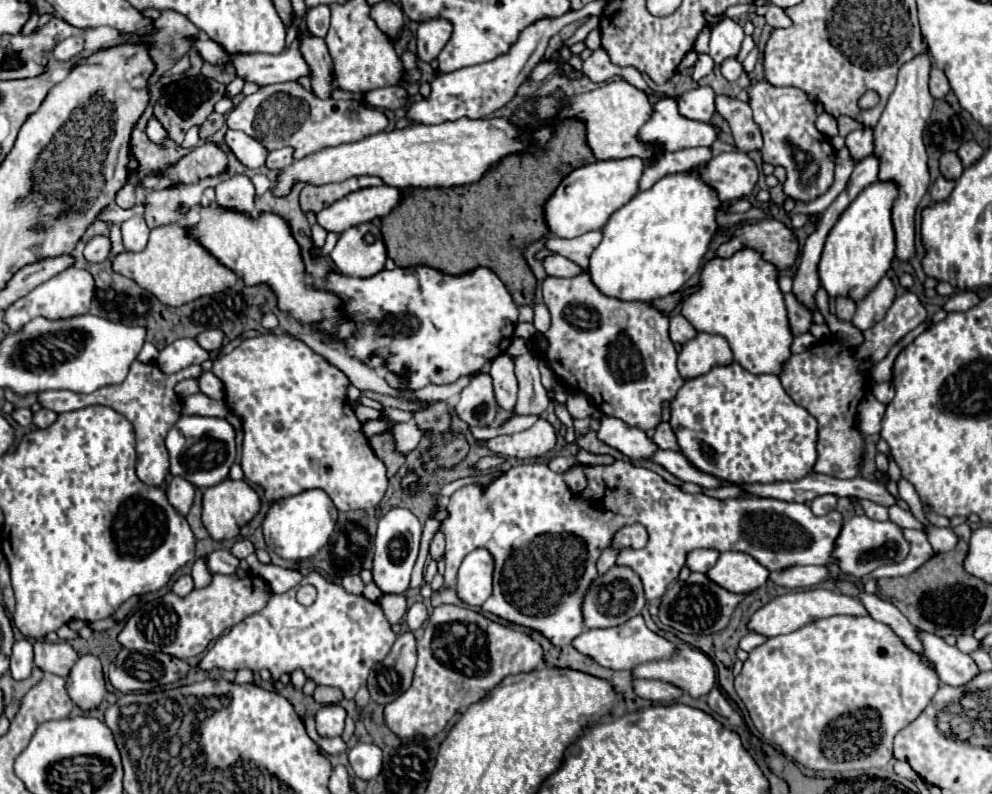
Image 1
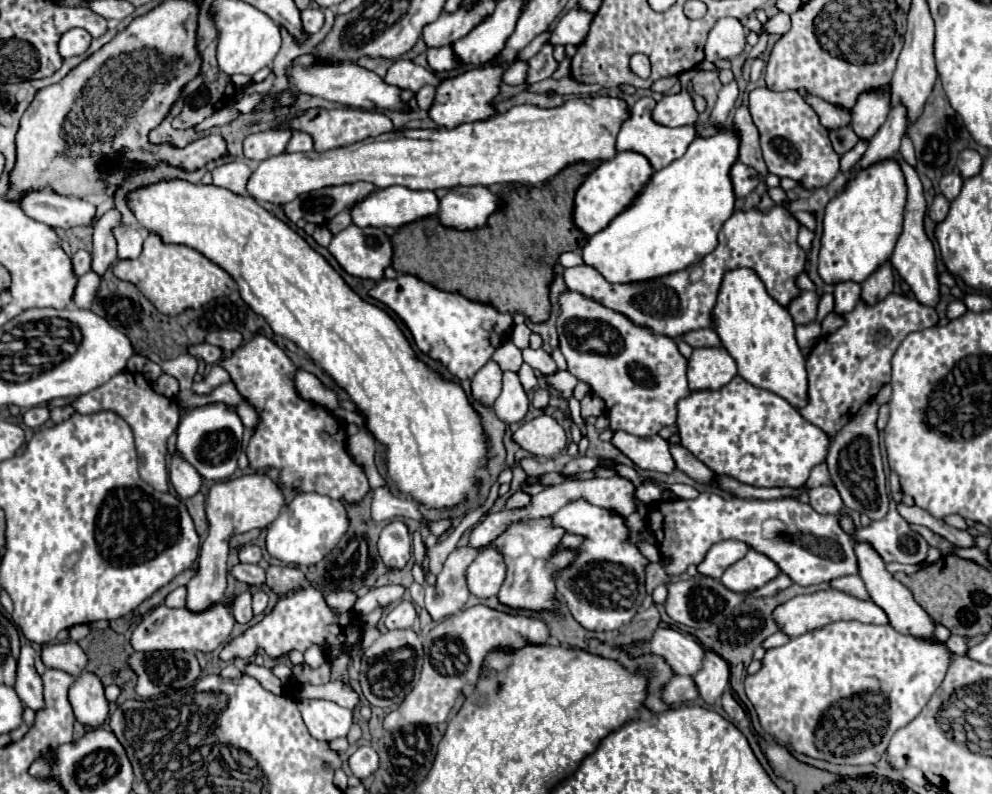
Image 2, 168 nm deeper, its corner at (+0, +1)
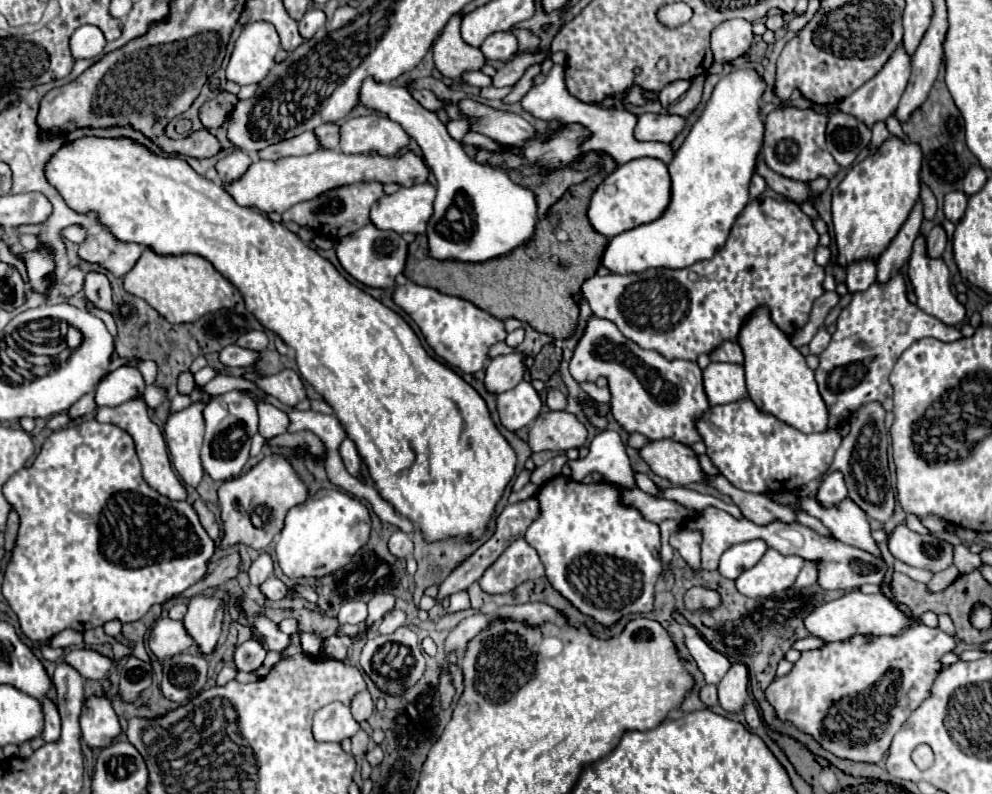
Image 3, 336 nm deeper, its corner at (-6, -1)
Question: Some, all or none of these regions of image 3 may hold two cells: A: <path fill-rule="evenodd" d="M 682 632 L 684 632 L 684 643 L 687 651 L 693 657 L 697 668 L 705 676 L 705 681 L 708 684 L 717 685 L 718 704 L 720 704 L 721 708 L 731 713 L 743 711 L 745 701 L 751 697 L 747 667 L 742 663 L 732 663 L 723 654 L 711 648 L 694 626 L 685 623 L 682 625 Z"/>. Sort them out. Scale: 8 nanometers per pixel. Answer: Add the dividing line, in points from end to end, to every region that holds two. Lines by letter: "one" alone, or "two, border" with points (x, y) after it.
A: two, border (731, 662), (724, 673), (718, 684)

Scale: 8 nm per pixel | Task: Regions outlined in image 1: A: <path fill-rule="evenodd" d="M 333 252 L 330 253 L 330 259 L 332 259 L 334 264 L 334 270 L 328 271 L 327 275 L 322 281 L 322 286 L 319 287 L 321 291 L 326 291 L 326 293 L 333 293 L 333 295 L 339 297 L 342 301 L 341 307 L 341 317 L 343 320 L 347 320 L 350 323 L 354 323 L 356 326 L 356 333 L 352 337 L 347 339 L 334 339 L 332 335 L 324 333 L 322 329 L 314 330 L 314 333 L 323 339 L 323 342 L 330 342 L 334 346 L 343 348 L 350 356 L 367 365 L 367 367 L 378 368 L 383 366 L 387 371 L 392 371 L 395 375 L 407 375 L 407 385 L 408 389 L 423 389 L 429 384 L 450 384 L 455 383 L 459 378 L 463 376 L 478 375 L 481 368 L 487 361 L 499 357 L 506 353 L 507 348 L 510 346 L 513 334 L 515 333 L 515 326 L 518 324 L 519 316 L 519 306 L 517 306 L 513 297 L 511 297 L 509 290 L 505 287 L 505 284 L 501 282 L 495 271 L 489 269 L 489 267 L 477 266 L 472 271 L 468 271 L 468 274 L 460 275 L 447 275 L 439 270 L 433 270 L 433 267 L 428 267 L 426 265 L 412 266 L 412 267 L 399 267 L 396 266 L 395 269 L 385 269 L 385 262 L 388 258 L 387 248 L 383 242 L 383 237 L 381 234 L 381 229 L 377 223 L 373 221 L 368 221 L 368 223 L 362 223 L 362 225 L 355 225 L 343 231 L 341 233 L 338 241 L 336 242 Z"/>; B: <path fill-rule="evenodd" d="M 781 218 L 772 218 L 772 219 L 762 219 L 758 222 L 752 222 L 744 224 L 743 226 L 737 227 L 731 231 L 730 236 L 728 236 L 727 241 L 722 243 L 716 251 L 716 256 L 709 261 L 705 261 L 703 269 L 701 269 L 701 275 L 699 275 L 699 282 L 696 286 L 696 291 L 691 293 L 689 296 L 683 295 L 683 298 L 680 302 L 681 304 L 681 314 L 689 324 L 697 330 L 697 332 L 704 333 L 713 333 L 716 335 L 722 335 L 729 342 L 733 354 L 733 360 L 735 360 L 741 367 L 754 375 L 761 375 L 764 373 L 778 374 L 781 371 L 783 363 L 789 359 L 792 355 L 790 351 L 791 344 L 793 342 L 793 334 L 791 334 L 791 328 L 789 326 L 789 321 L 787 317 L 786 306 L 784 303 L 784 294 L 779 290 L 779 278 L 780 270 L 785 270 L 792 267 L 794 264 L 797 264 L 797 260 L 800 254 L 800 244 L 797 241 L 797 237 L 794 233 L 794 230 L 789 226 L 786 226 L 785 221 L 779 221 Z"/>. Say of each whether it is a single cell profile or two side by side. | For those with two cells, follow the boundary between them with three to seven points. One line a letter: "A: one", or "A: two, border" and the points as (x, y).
A: two, border (384, 268), (370, 276), (363, 277), (353, 276), (335, 269)
B: two, border (716, 256), (728, 256), (743, 246), (751, 246), (757, 249), (779, 270)

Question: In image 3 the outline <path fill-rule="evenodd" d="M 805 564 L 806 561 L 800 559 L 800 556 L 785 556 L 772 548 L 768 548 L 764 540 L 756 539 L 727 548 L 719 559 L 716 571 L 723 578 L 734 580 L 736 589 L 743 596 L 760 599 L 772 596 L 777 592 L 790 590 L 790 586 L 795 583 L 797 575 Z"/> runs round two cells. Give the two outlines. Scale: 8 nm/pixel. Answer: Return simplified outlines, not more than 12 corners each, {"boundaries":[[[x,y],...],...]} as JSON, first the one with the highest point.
{"boundaries":[[[760,539],[723,552],[716,571],[735,580],[755,566],[766,550]],[[768,548],[734,580],[754,599],[788,591],[805,564]]]}

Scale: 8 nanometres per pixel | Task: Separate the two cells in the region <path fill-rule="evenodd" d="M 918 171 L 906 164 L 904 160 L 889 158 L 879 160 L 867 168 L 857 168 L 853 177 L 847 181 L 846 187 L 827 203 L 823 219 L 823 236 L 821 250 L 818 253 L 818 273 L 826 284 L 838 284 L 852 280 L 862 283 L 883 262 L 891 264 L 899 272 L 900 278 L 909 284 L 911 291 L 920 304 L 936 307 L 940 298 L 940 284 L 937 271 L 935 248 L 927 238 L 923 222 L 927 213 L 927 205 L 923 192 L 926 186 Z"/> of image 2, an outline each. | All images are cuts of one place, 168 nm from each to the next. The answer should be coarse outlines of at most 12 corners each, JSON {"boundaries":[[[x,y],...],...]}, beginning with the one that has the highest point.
{"boundaries":[[[897,158],[857,168],[827,203],[818,273],[862,283],[902,231]],[[898,159],[907,186],[902,231],[888,261],[920,304],[940,298],[923,219],[926,186]]]}

